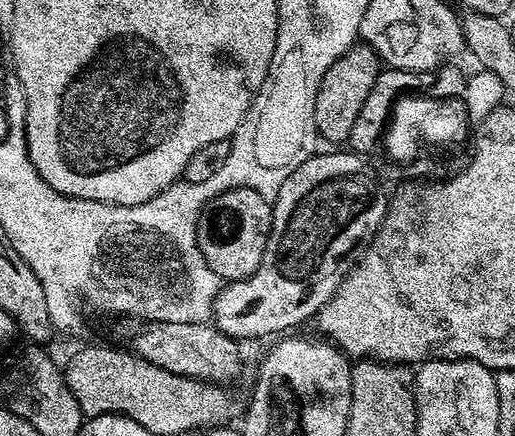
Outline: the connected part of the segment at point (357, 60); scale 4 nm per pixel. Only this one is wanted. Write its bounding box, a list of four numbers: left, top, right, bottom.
[315,43,382,144]

